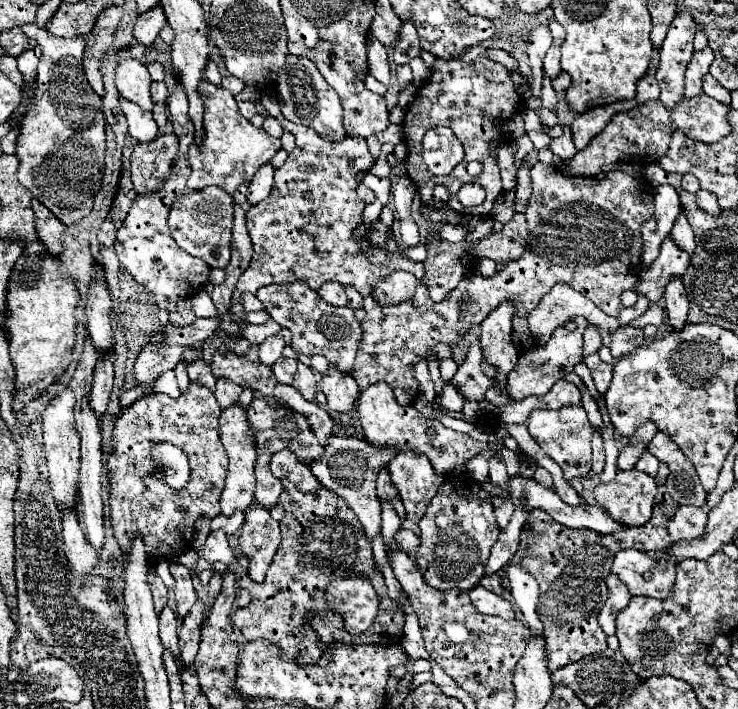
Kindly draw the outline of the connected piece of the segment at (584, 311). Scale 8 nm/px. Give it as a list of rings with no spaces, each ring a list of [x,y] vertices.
[[[556,284],[550,294],[546,294],[540,304],[528,314],[528,328],[536,340],[536,344],[546,344],[550,340],[550,326],[564,326],[568,320],[576,318],[576,316],[584,316],[588,322],[592,322],[594,326],[598,326],[602,338],[604,338],[604,346],[610,344],[610,338],[608,338],[608,332],[620,328],[620,324],[617,318],[609,316],[602,312],[590,298],[582,296],[580,292],[572,290],[570,286],[566,284]]]

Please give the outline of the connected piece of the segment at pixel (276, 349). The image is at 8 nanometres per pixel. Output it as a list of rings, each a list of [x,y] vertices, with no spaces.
[[[270,336],[260,344],[260,360],[266,366],[274,366],[276,360],[282,356],[282,348],[284,348],[284,340],[280,336]]]

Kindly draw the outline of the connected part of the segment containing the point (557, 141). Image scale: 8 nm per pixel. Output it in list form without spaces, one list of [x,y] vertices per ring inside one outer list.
[[[568,126],[564,128],[564,134],[562,134],[560,138],[554,138],[548,148],[550,148],[556,156],[560,156],[564,162],[570,160],[570,158],[578,152],[576,146],[574,146],[574,140],[572,140],[572,136],[570,136],[570,128],[568,128]]]

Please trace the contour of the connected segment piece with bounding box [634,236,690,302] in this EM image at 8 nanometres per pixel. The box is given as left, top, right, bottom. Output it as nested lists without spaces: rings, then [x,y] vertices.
[[[670,236],[662,242],[660,254],[648,272],[642,272],[636,284],[636,292],[658,302],[664,294],[664,286],[672,276],[682,276],[690,264],[690,254],[682,250]]]

